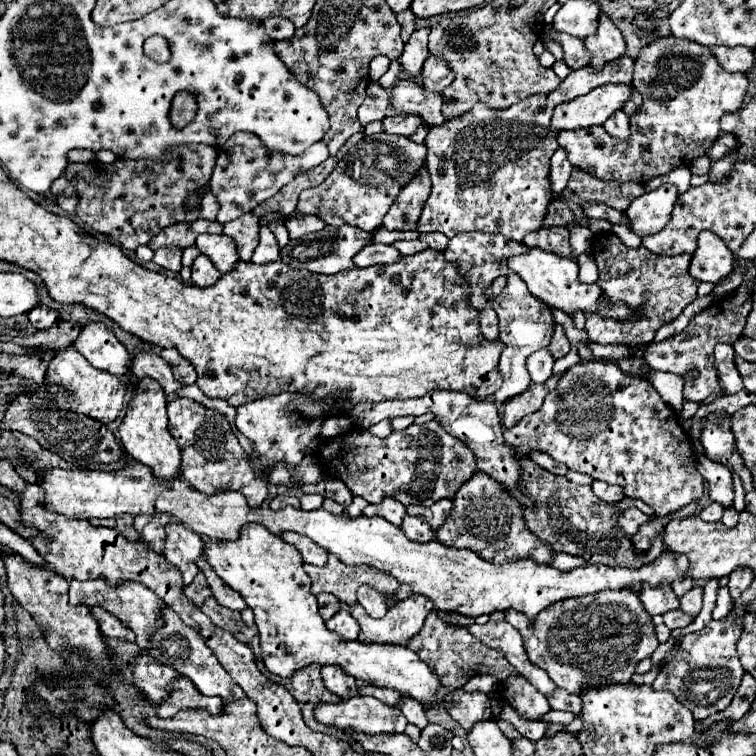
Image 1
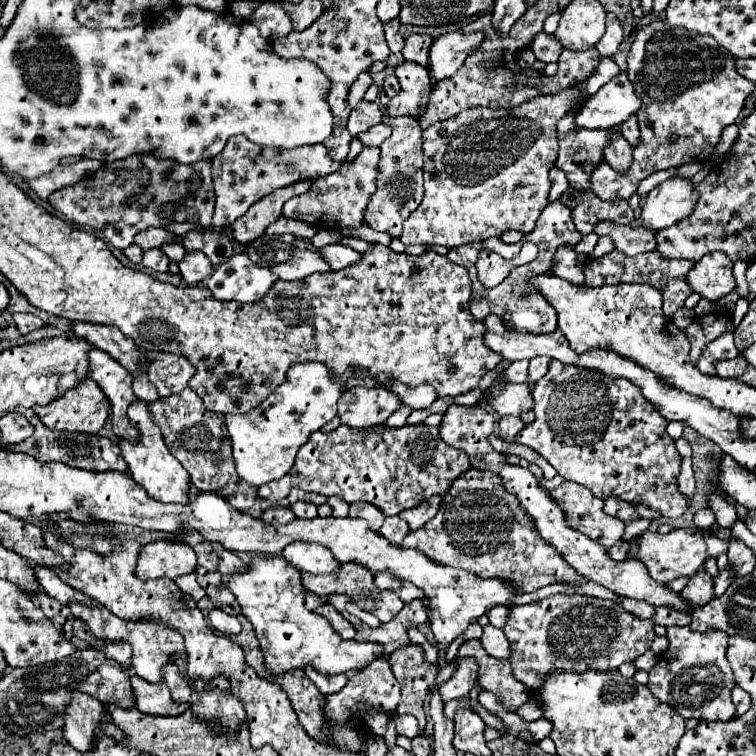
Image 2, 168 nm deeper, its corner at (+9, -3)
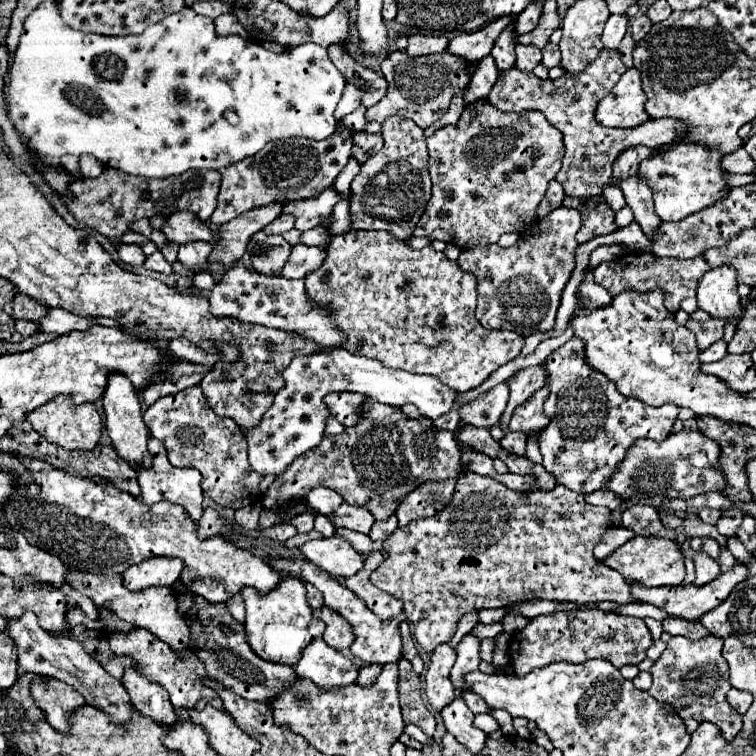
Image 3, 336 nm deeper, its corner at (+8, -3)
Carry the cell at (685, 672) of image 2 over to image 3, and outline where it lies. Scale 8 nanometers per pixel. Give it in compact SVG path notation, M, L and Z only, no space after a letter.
M681 635L671 637L667 649L649 671L653 677L653 687L649 693L661 703L669 703L681 717L693 717L699 723L711 721L721 729L725 739L733 739L741 729L741 715L727 703L727 691L731 689L731 683L729 667L721 655L721 647L723 639L715 635L697 641Z

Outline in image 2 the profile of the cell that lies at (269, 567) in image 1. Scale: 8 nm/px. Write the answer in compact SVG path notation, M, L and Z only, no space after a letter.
M280 557L254 559L246 573L224 575L224 585L236 595L244 617L254 625L260 649L266 657L266 667L274 675L282 675L294 667L312 665L324 675L338 675L360 671L374 659L382 659L382 647L378 643L358 643L338 639L332 625L304 607L306 589L300 579L300 571Z

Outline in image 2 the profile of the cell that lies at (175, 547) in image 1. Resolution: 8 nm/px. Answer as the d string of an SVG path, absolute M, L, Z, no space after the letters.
M158 539L142 547L136 577L140 579L176 579L180 575L192 573L196 567L196 555L192 547L184 543L166 543Z

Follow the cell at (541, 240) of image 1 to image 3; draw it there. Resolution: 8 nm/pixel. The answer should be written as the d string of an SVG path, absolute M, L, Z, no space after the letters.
M591 267L585 269L585 279L579 283L577 293L581 295L581 303L585 307L605 307L605 305L611 303L611 295L603 287L593 283Z

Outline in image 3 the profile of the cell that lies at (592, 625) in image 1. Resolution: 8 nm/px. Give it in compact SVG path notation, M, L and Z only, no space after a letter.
M599 609L585 611L557 611L529 619L529 623L511 635L509 657L517 677L531 673L537 667L551 665L555 661L585 663L587 659L607 659L615 667L639 665L647 655L645 651L653 643L653 637L637 617L625 617L617 613L603 613Z

